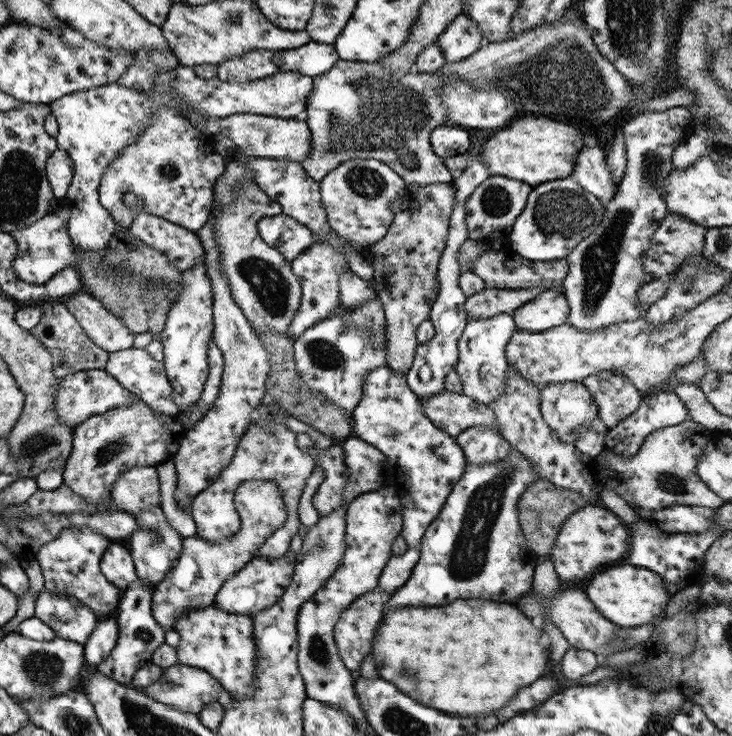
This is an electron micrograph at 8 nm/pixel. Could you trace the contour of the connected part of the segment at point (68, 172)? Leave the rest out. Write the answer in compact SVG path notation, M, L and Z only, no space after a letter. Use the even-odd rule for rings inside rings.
M57 149L46 162L46 179L50 183L52 194L56 199L65 199L67 190L74 178L74 161L68 153Z

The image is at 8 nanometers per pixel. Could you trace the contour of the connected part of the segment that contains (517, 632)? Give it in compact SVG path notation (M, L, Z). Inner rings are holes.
M454 600L446 606L432 606L432 608L394 608L382 622L380 626L380 632L376 636L376 644L372 650L372 656L376 658L378 662L378 670L380 670L380 676L388 682L392 682L400 692L404 692L406 696L418 700L422 706L430 706L430 708L436 708L436 710L442 710L446 714L458 714L458 716L488 716L500 708L506 706L506 702L510 698L516 696L516 692L532 682L536 682L546 666L548 666L548 656L544 652L544 646L540 644L540 636L542 636L542 630L538 630L518 608L510 606L510 604L500 604L500 602L488 602L488 600Z

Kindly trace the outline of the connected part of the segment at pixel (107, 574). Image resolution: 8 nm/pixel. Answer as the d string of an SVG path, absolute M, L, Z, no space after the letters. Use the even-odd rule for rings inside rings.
M113 542L106 548L100 563L102 575L121 591L130 588L130 582L138 580L134 565L132 553Z

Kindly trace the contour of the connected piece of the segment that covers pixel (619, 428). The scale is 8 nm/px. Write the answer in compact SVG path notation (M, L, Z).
M674 392L658 393L643 397L639 407L630 416L621 420L614 428L608 429L605 436L605 445L614 453L625 456L634 456L640 449L646 436L666 426L676 426L690 418L688 407Z

